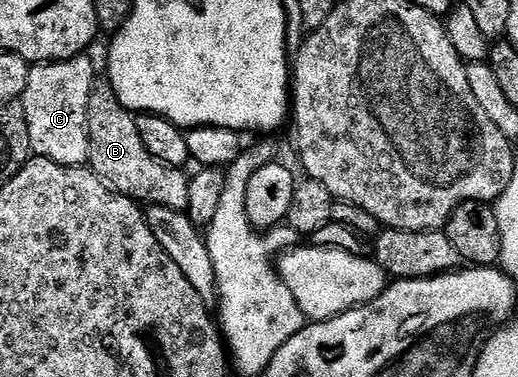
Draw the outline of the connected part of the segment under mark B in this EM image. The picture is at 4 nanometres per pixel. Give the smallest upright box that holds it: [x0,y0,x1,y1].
[87,93,190,212]

